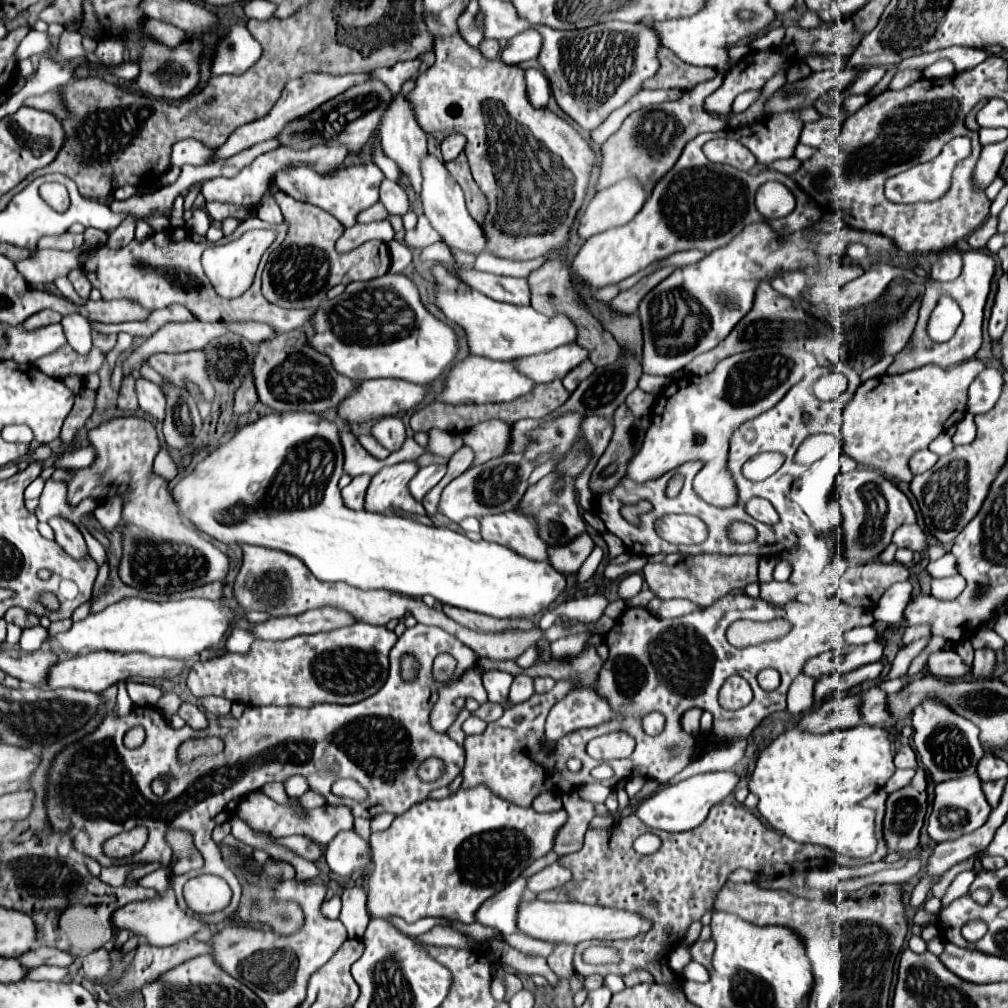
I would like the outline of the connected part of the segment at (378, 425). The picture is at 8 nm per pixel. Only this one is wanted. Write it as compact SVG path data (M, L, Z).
M382 417L372 425L372 437L388 451L398 451L406 439L406 429L398 417Z

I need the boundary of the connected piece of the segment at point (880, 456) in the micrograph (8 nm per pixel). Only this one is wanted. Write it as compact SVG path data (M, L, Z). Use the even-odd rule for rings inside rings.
M970 359L950 369L928 365L902 375L882 375L864 381L844 409L842 449L854 461L870 465L896 481L910 483L908 459L916 451L928 449L940 433L964 417L968 385L984 367L980 359Z

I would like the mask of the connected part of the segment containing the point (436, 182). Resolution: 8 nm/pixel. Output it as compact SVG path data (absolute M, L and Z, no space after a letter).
M428 153L428 155L424 155L420 169L422 169L422 205L424 205L424 215L428 217L430 225L444 237L444 241L448 245L470 251L472 255L484 253L486 245L484 245L482 229L470 217L466 203L464 203L464 193L462 193L460 185L456 183L456 179L446 171L444 163Z

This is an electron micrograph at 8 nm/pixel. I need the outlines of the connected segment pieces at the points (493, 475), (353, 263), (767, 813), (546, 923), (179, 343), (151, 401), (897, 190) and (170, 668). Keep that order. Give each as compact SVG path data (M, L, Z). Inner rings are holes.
M506 453L494 461L488 461L486 465L472 467L446 485L440 497L440 513L444 513L454 523L460 523L464 517L486 517L512 511L526 493L528 477L534 467L534 461L526 459L522 453Z
M276 193L276 203L282 209L284 221L288 223L288 235L278 251L272 251L268 263L262 273L262 293L264 297L274 303L282 305L284 309L316 309L326 299L328 289L338 283L352 283L352 281L370 281L380 277L390 267L390 251L388 245L380 241L368 241L350 253L336 253L334 243L344 233L344 225L324 209L316 205L296 201L286 193Z
M856 725L850 729L824 735L798 733L796 729L790 729L760 751L748 789L758 797L756 807L760 815L774 829L782 831L790 839L798 843L818 843L848 857L870 857L876 849L875 812L858 803L870 793L878 791L878 787L886 785L888 777L896 771L892 759L892 745L888 733L882 727ZM836 819L842 825L850 825L849 829L836 829Z
M520 901L516 927L520 933L550 941L550 943L580 943L586 939L626 939L634 937L646 929L650 929L650 921L638 917L634 913L606 909L596 905L582 905L582 903L546 903L546 901Z
M188 321L188 323L166 323L160 327L140 349L136 349L122 365L124 375L130 369L138 369L142 361L158 351L166 353L186 353L194 349L202 349L208 341L224 335L228 329L224 323L202 323L202 321Z
M144 377L136 379L136 395L138 395L138 403L140 407L150 413L154 419L158 421L164 421L164 405L166 405L166 399L160 391L160 387Z
M958 137L958 139L952 139L944 149L942 153L930 161L930 163L922 163L922 165L916 165L892 179L888 179L885 183L884 193L890 201L894 203L916 203L916 201L936 201L944 191L946 187L950 185L950 179L952 179L952 171L956 167L956 163L964 157L970 155L970 139L968 137Z
M83 649L75 657L60 659L56 665L52 665L46 687L50 689L62 689L72 687L80 691L92 691L102 693L110 685L118 683L120 679L130 677L176 677L184 667L184 661L178 659L166 659L166 657L146 657L146 653L106 653L106 651L94 651Z

